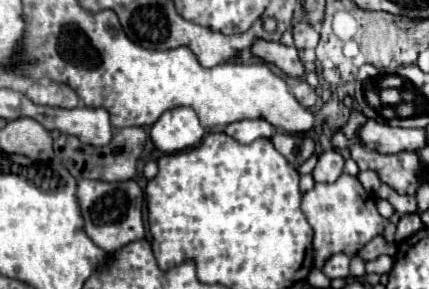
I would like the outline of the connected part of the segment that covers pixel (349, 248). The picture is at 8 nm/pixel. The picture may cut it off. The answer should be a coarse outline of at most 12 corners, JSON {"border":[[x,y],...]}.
{"border":[[358,178],[314,184],[314,266],[356,254],[388,220]]}

